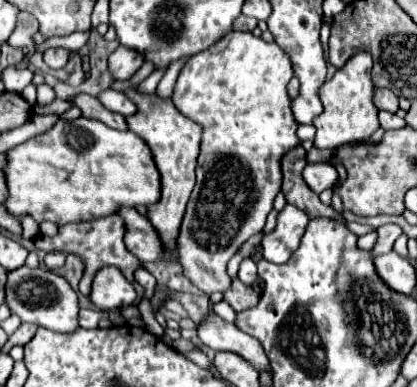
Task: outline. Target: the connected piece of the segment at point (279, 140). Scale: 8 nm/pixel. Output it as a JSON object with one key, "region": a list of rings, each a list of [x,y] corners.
{"region":[[[231,31],[223,37],[223,41],[215,43],[213,47],[209,47],[207,51],[191,57],[181,73],[179,73],[179,79],[177,79],[177,85],[175,85],[175,91],[173,91],[173,103],[175,107],[187,115],[191,121],[199,123],[203,133],[201,133],[201,153],[199,153],[199,159],[197,159],[197,185],[191,193],[191,199],[189,199],[189,205],[187,205],[187,213],[185,213],[185,219],[183,219],[183,225],[181,225],[181,233],[179,233],[179,239],[177,239],[177,245],[179,245],[179,263],[183,265],[183,271],[185,275],[193,281],[195,287],[199,287],[201,291],[205,293],[215,293],[215,291],[227,291],[229,285],[231,285],[231,277],[227,275],[227,263],[229,259],[239,251],[239,247],[243,245],[243,241],[247,241],[249,237],[253,237],[255,233],[261,233],[263,227],[265,227],[265,219],[269,215],[269,211],[273,209],[273,199],[275,195],[279,193],[281,189],[281,157],[295,149],[299,145],[299,137],[297,137],[297,121],[291,113],[291,97],[287,95],[287,83],[291,81],[293,77],[293,67],[291,67],[291,61],[289,57],[283,53],[283,49],[277,45],[277,43],[265,43],[261,37],[255,37],[253,33],[243,33],[243,31]]]}

